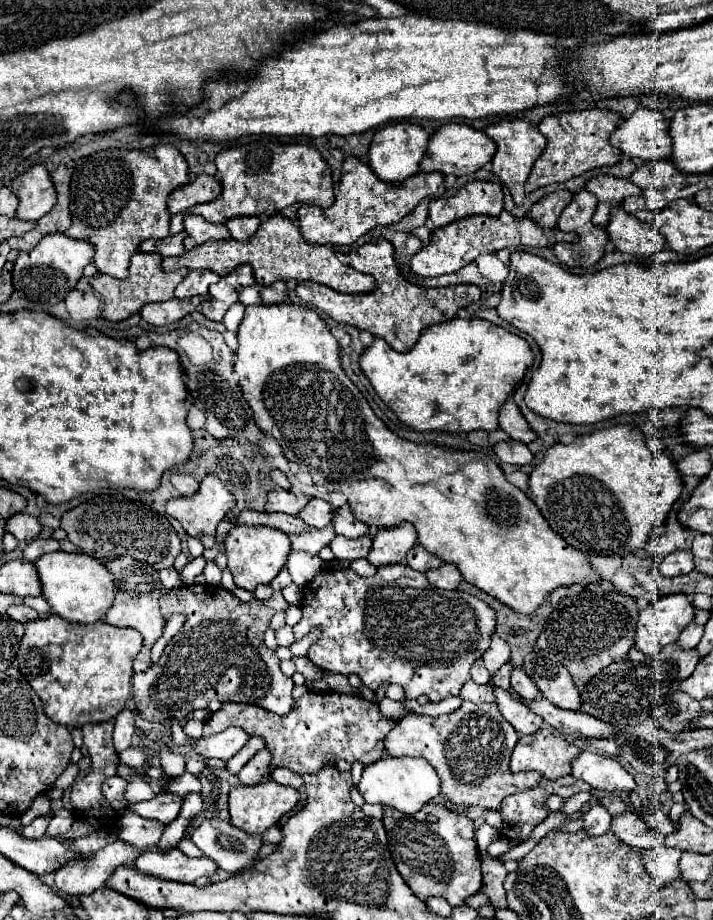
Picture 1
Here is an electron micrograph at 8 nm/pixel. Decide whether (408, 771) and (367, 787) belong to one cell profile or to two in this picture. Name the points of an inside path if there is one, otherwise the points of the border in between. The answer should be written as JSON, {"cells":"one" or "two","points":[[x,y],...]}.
{"cells":"one","points":[[389,784]]}

